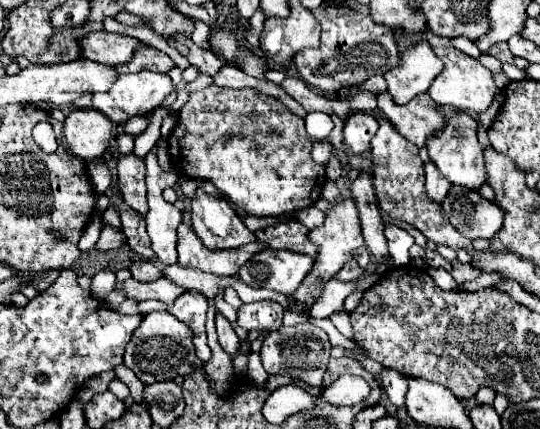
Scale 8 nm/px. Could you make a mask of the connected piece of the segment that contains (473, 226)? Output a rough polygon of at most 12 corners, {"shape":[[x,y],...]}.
{"shape":[[451,185],[443,211],[469,239],[491,239],[505,211]]}

